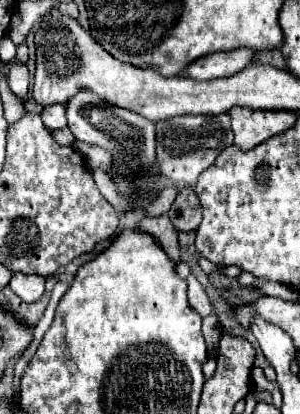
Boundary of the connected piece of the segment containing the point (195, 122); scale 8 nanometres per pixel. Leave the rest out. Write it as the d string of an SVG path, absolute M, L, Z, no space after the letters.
M229 112L223 114L181 114L157 124L157 158L159 170L177 186L195 186L199 174L207 170L215 158L233 144Z

